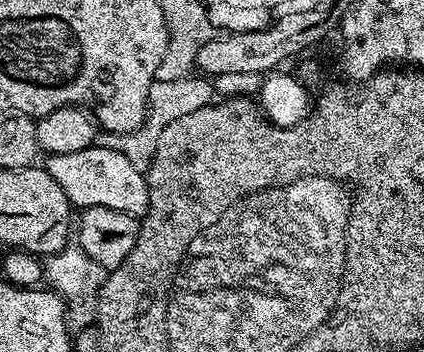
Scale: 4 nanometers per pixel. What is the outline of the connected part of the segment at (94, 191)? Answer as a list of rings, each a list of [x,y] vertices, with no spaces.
[[[92,146],[77,150],[77,154],[48,155],[45,167],[49,175],[65,190],[65,198],[76,209],[93,206],[109,206],[109,210],[121,210],[139,218],[149,206],[147,177],[142,167],[138,168],[129,157],[115,148]]]

